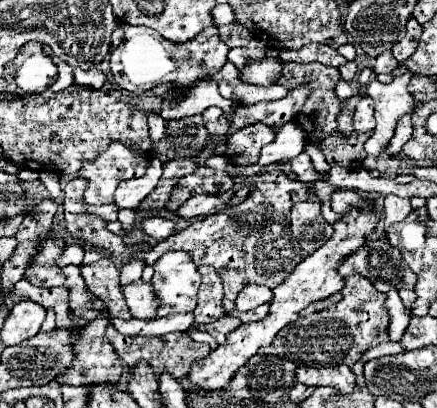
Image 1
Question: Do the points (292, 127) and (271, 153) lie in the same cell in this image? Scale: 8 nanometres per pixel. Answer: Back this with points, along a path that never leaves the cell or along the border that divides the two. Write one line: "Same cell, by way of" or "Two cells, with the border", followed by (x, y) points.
Same cell, by way of (287, 145)

